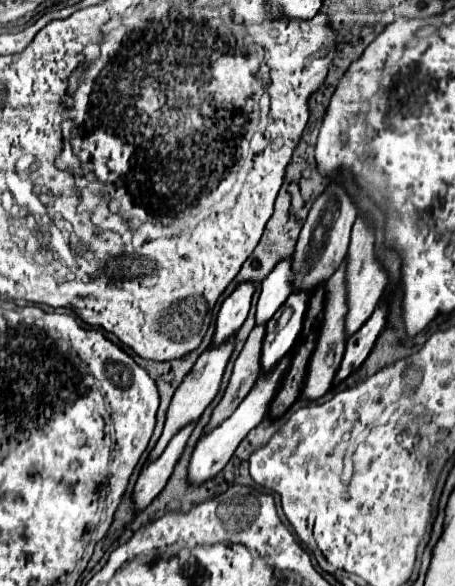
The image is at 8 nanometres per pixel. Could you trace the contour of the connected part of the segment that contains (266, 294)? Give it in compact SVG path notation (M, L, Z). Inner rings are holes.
M293 256L285 258L261 282L261 294L257 302L257 324L267 322L291 294L291 262Z

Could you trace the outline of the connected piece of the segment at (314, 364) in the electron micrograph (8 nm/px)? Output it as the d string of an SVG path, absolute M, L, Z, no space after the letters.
M345 256L345 262L341 264L341 268L327 280L325 320L323 320L321 334L319 334L319 340L317 340L317 350L313 352L313 358L309 362L309 372L307 372L305 386L303 386L303 392L301 392L303 398L317 400L331 388L331 382L333 382L333 378L339 370L339 364L343 360L343 354L345 354L347 338L343 338L343 314L347 314L347 298L343 298L343 266L347 266L347 256Z

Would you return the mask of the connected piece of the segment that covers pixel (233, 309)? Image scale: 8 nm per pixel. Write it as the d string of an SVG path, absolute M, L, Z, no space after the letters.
M243 282L223 302L223 306L219 310L219 316L217 316L217 328L215 328L215 336L213 336L213 346L221 344L223 340L227 340L233 332L237 332L241 328L241 324L247 318L251 298L253 298L253 292L255 292L257 286L259 286L257 282Z

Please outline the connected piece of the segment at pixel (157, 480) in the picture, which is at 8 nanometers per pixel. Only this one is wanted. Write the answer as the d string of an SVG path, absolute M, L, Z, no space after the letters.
M197 420L191 422L191 424L187 424L187 426L183 426L169 440L169 444L163 450L163 454L157 460L149 462L141 470L139 480L135 484L135 492L133 492L133 502L135 502L137 512L141 512L143 508L147 508L151 504L151 500L165 488L165 484L167 484L167 480L169 480L169 476L171 476L177 460L181 458L181 454L185 450L185 444L187 444L187 440L189 440L195 424L197 424Z

